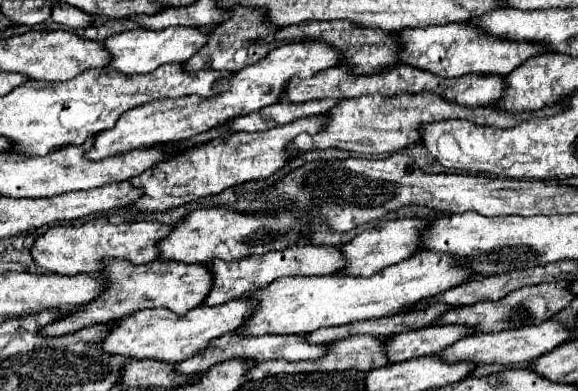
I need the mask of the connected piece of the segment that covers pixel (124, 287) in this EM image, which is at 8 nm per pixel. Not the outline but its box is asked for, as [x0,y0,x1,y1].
[46,259,214,337]

